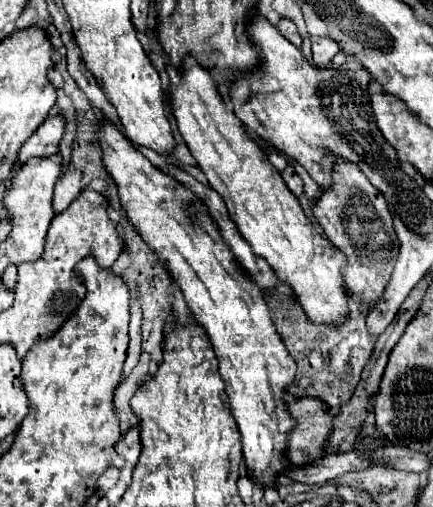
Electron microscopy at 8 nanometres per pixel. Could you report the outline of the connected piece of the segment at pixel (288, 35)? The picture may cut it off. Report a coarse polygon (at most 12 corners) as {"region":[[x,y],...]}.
{"region":[[280,18],[278,32],[296,48],[302,38],[292,20]]}

